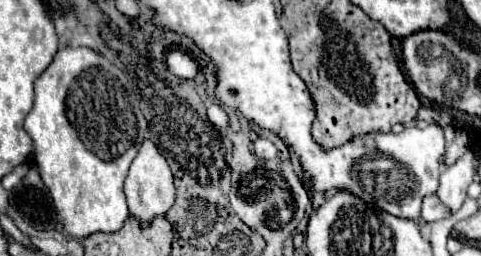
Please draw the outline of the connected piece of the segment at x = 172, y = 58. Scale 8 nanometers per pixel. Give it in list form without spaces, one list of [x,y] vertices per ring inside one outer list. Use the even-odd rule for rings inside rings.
[[[174,48],[174,50],[168,52],[166,64],[168,64],[168,70],[174,76],[182,78],[182,80],[192,80],[196,76],[196,64],[194,64],[194,60],[186,52],[182,52],[180,48]]]

